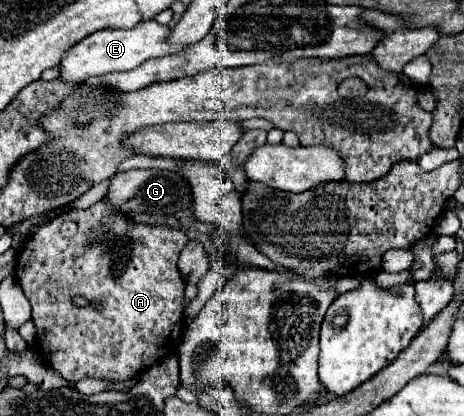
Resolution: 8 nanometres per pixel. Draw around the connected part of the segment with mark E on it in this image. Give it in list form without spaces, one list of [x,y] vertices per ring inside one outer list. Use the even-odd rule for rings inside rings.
[[[150,19],[148,23],[138,23],[132,29],[96,31],[66,51],[64,59],[60,59],[60,63],[58,63],[58,67],[60,67],[58,79],[64,83],[82,85],[82,83],[86,83],[88,77],[100,77],[100,75],[106,75],[112,71],[130,71],[130,69],[138,67],[140,63],[144,63],[146,59],[180,53],[184,49],[182,45],[172,45],[172,43],[164,41],[168,37],[168,33],[170,33],[170,29],[156,23],[154,19]]]

